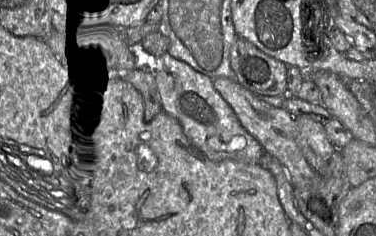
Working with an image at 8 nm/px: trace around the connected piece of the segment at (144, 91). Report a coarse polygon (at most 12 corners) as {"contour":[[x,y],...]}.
{"contour":[[135,68],[121,77],[145,104],[144,118],[163,110],[153,73]]}

